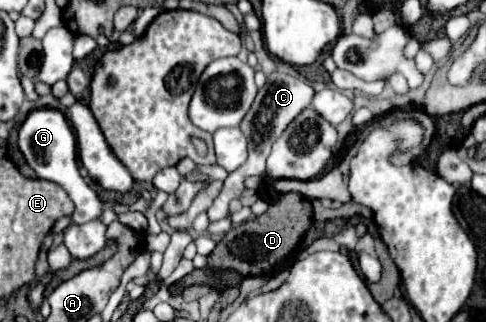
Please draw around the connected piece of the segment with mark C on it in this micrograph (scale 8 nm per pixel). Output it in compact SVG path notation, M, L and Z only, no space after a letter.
M273 71L271 75L267 75L267 83L259 89L251 109L247 111L247 115L243 117L239 129L243 131L243 135L247 137L247 143L249 143L249 157L245 161L245 165L241 169L237 169L233 175L229 173L229 177L225 179L223 183L223 189L221 193L217 195L217 199L213 201L213 205L209 207L207 215L209 215L209 221L219 221L223 217L227 217L229 213L229 201L231 199L237 199L241 197L243 189L245 189L245 179L251 177L251 175L263 175L265 173L265 159L271 151L271 145L273 141L287 129L287 125L303 111L311 105L311 99L315 95L315 89L311 85L307 85L303 79L295 77L295 75L285 75L281 71Z

